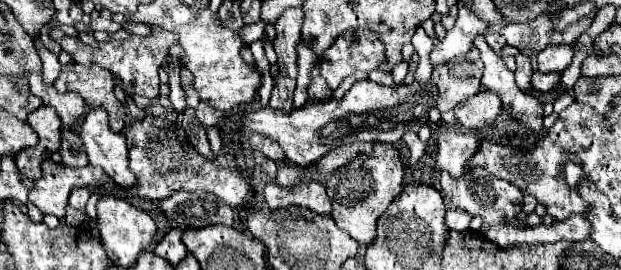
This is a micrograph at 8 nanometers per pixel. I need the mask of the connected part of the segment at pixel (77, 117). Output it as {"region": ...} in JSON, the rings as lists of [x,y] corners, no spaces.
{"region":[[[30,76],[28,86],[30,86],[32,94],[42,98],[44,106],[50,106],[56,110],[64,130],[72,130],[86,116],[86,102],[80,94],[74,94],[74,92],[58,94],[58,90],[54,86],[46,86],[42,82],[42,76]]]}

